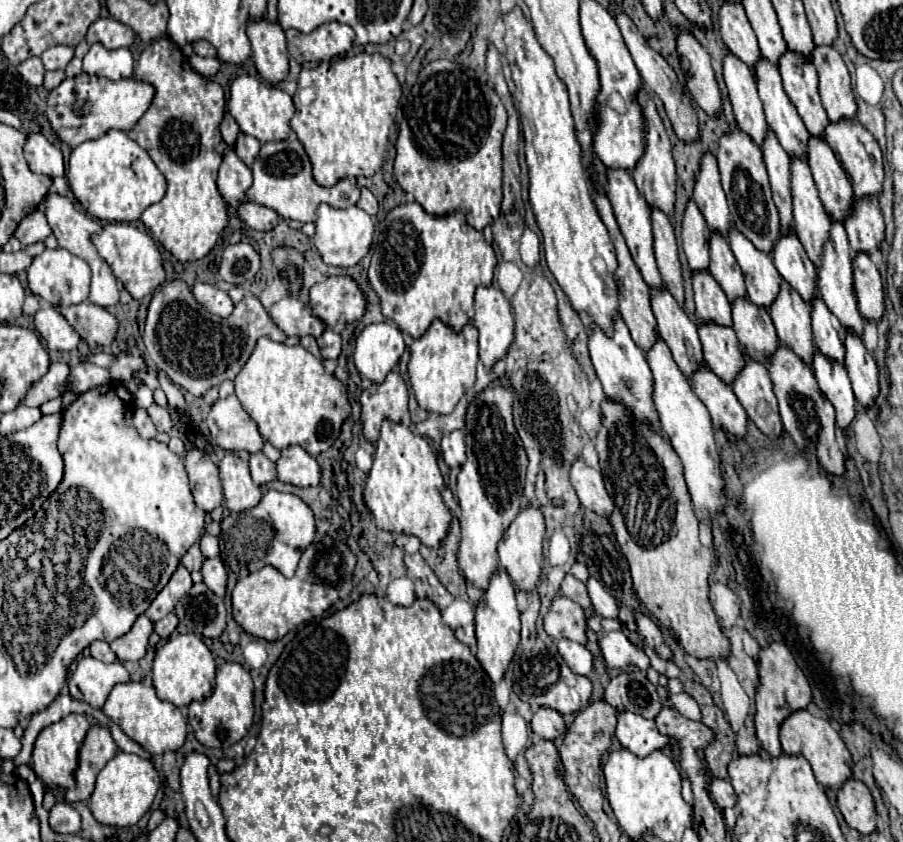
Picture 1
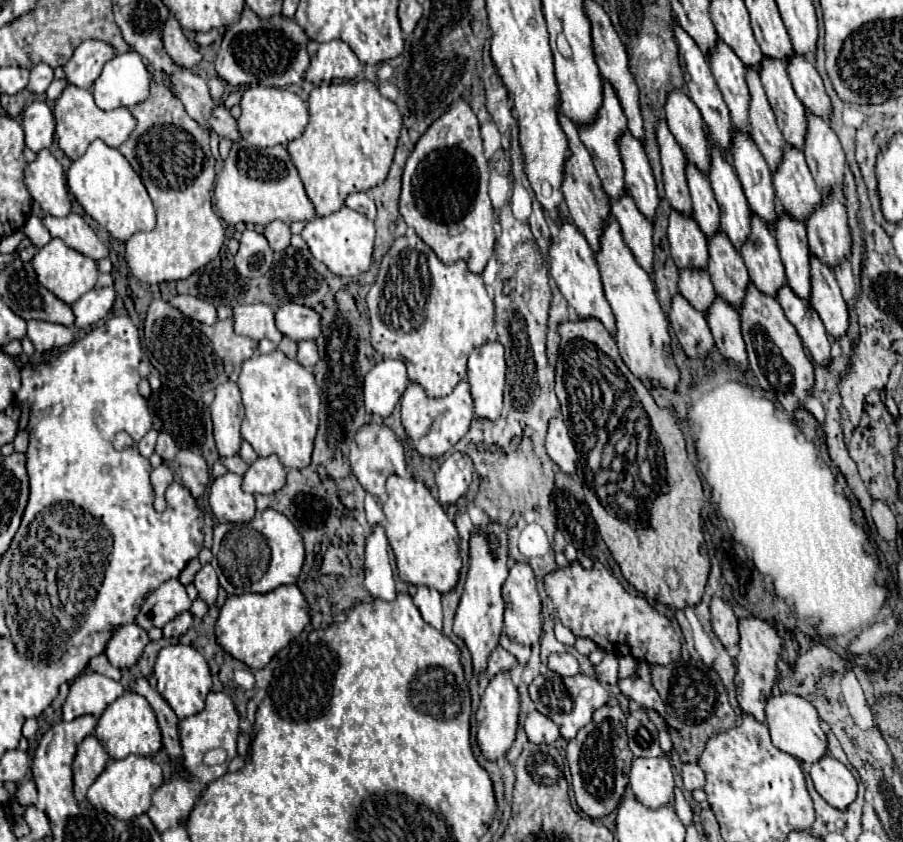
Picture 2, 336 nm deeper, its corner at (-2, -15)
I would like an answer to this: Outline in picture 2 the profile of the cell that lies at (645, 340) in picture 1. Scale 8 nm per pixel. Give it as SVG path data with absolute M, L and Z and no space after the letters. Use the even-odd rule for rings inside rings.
M560 113L560 125L562 125L562 129L564 129L566 137L568 137L568 145L570 145L570 151L572 151L572 157L566 163L564 185L562 185L566 207L568 207L572 223L582 231L582 235L586 237L590 249L598 251L598 235L602 235L602 223L606 223L606 219L610 217L610 199L602 191L602 183L600 183L600 179L596 175L596 169L594 169L594 163L590 159L590 153L586 151L586 147L580 141L578 127L570 119L566 119L562 113Z

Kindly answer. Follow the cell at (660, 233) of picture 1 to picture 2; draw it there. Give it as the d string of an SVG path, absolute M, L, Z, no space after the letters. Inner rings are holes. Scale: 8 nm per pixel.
M626 131L620 139L620 153L626 171L626 191L634 195L634 201L638 203L642 215L652 221L658 209L658 191L650 163L646 159L644 145Z

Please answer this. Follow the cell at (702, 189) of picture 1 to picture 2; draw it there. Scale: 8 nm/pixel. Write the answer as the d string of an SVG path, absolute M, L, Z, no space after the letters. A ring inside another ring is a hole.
M674 91L674 93L668 95L668 101L666 101L666 123L668 123L674 139L682 147L686 159L694 159L694 163L698 163L698 167L702 167L702 173L708 175L710 173L710 147L706 147L706 131L702 131L704 119L702 119L698 107L686 95L686 91Z

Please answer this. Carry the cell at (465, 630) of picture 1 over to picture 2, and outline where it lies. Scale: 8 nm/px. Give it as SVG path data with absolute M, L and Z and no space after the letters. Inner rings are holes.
M500 645L490 653L490 659L488 659L488 667L486 667L486 677L488 679L492 679L498 671L510 671L512 667L516 665L516 659L508 653L508 651L504 651Z

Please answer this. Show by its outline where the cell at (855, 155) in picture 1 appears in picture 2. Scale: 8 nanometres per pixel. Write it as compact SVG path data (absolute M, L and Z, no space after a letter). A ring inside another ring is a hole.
M794 55L788 61L786 69L788 69L790 81L794 85L794 91L796 91L798 99L804 103L804 107L812 115L818 115L822 119L830 119L832 117L832 101L826 95L822 77L814 69L814 65L808 59Z

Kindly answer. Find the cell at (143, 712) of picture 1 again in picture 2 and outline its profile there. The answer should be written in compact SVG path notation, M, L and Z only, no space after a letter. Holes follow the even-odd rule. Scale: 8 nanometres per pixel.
M126 693L118 697L114 703L110 703L110 707L98 719L96 737L106 747L108 755L114 759L124 759L126 755L150 757L162 749L162 735L160 735L160 727L156 723L154 711L150 703L138 693Z

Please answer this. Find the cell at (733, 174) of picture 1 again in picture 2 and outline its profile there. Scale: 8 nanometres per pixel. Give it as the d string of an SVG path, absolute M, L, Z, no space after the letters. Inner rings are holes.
M676 27L676 39L680 45L680 59L682 59L688 95L696 103L696 107L700 109L706 127L710 127L710 135L714 135L714 139L718 139L718 147L722 147L722 153L730 155L730 127L734 127L734 125L730 119L730 111L726 111L726 103L722 99L722 93L718 91L718 85L714 83L714 75L710 71L710 65L708 65L706 57L702 55L702 51L698 49L698 45L694 43L694 39L684 29Z

